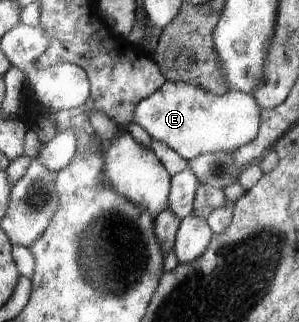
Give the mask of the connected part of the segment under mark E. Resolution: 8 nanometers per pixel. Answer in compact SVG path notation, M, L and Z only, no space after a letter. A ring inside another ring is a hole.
M166 82L160 90L136 108L132 122L139 124L152 141L165 142L188 162L201 154L235 154L258 136L262 109L252 95L229 91L217 96L182 82Z

